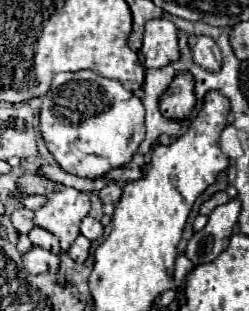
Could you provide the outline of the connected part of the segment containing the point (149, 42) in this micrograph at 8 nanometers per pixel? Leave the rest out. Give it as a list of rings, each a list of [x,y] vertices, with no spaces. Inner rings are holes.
[[[168,18],[148,20],[140,52],[144,54],[146,68],[164,68],[180,60],[178,30],[174,22]]]

